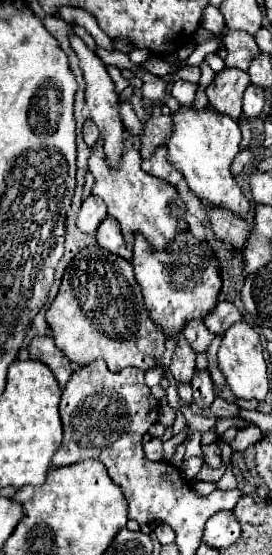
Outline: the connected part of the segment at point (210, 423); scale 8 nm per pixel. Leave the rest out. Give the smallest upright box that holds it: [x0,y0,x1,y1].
[180,400,216,434]

